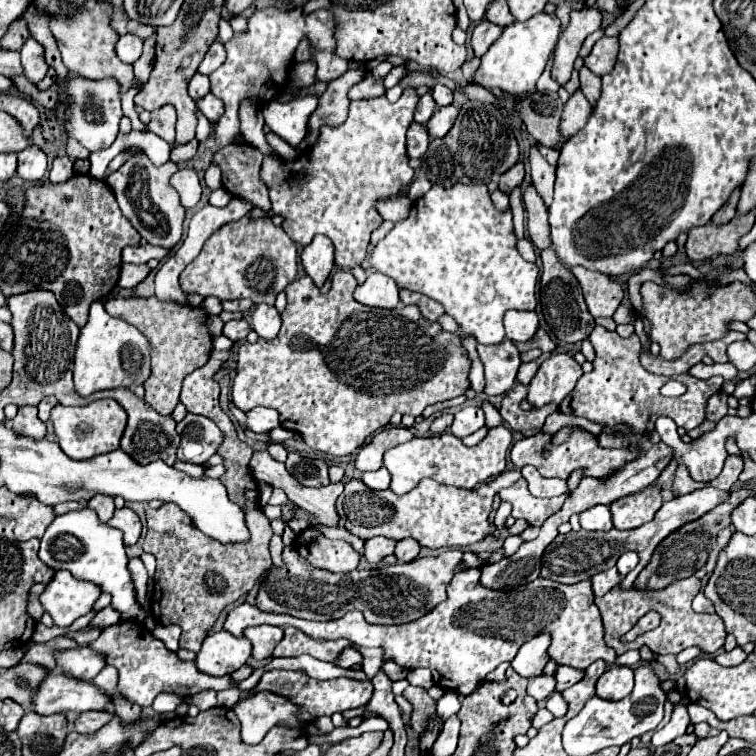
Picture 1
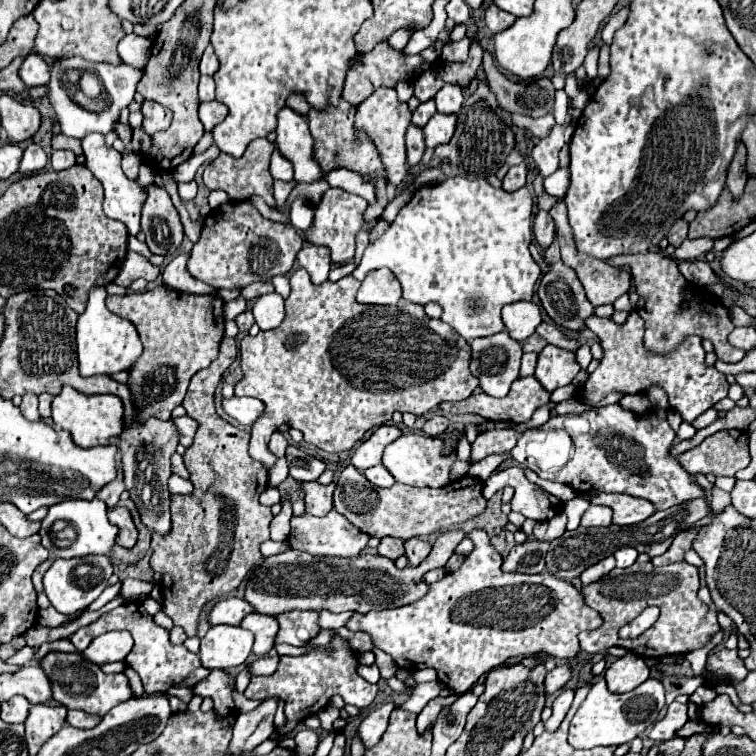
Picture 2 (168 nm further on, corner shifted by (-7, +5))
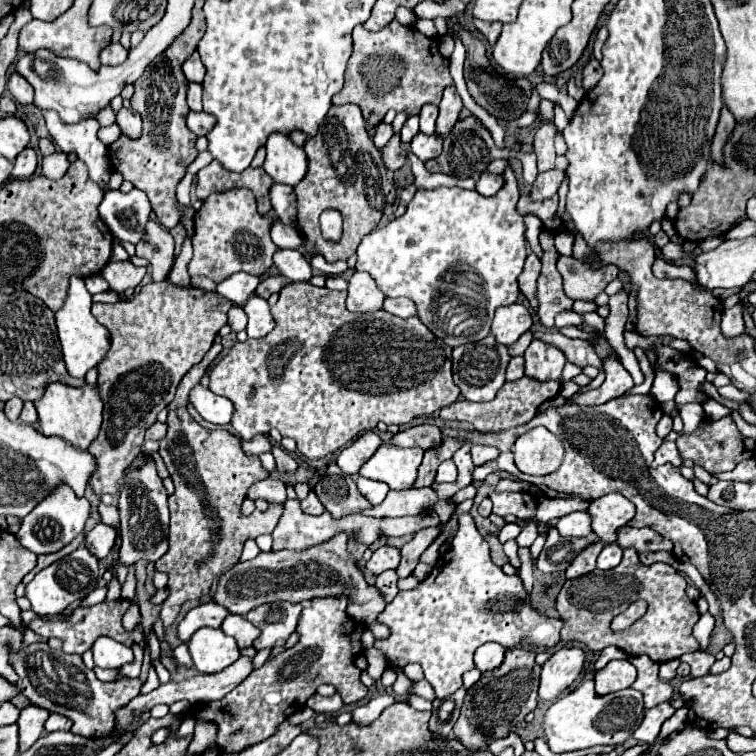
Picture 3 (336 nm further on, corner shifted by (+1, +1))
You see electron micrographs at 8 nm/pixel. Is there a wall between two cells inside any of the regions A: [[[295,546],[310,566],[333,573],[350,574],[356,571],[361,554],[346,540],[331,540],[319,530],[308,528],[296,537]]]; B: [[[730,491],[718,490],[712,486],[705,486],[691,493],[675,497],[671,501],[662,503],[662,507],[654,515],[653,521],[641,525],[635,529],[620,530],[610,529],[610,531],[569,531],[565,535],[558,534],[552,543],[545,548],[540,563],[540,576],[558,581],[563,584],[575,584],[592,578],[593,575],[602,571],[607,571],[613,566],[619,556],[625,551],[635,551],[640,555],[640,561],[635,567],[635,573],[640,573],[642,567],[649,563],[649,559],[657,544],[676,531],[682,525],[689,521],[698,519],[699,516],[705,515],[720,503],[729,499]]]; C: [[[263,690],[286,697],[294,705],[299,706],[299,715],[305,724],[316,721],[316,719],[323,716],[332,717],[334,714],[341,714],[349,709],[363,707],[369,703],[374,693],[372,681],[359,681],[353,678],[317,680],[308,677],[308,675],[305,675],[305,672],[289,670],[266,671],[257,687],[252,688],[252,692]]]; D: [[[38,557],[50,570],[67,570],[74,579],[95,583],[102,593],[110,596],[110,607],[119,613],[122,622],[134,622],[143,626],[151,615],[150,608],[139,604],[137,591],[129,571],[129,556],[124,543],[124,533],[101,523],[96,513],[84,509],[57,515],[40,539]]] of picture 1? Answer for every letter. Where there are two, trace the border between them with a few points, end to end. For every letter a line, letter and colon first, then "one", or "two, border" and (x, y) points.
A: one
B: one
C: one
D: one

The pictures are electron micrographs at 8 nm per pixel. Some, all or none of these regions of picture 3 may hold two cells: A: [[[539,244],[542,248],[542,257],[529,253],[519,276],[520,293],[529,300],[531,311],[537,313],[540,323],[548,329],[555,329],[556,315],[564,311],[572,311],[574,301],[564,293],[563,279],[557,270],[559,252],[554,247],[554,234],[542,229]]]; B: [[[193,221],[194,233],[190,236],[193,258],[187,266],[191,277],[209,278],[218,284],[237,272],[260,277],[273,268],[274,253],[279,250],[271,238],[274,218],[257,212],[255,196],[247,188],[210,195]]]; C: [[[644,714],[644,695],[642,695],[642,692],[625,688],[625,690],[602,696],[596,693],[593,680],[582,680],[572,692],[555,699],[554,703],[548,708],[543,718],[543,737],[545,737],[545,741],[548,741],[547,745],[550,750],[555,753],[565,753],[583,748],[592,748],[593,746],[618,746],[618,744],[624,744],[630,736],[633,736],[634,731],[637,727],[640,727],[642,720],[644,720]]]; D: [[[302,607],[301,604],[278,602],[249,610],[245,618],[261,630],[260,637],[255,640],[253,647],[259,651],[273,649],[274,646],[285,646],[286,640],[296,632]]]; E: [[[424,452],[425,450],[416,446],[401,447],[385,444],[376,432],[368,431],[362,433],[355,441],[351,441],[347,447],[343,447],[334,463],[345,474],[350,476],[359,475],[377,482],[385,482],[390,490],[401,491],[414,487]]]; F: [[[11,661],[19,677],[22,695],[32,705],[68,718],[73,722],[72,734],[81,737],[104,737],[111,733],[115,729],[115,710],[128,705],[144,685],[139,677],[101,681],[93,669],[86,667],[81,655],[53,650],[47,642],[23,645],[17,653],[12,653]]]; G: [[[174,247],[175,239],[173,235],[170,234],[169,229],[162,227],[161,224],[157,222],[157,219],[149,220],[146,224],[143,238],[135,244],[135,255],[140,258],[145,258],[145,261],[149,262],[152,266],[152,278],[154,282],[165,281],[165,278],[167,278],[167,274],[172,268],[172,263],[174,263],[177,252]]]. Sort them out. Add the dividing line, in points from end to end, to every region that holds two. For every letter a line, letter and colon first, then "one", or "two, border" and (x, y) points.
A: two, border (541, 257), (541, 268), (535, 289), (537, 312)
B: one
C: one
D: one
E: two, border (382, 442), (359, 468), (359, 474)
F: one
G: one

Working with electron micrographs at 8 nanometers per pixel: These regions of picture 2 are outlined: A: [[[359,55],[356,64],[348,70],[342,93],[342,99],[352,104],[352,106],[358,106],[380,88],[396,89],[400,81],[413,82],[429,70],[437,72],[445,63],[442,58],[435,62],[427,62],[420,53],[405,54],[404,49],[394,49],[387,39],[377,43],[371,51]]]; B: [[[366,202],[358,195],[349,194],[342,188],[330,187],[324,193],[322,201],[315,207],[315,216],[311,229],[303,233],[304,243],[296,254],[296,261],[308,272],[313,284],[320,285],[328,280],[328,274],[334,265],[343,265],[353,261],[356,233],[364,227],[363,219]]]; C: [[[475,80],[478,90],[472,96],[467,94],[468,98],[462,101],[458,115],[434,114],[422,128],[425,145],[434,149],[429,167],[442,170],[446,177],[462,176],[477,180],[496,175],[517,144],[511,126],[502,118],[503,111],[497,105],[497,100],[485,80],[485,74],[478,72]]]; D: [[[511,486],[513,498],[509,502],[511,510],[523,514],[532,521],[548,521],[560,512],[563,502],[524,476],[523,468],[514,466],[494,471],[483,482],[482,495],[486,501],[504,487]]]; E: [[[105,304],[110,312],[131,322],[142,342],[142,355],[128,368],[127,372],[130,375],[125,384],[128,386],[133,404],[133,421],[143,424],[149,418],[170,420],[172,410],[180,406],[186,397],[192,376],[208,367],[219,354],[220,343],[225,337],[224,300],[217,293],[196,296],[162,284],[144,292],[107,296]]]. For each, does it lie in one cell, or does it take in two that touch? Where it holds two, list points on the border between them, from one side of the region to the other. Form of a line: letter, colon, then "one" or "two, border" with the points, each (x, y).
A: one
B: two, border (304, 242), (322, 245), (328, 251), (328, 256), (334, 264)
C: two, border (457, 115), (451, 138), (434, 149)
D: one
E: one

